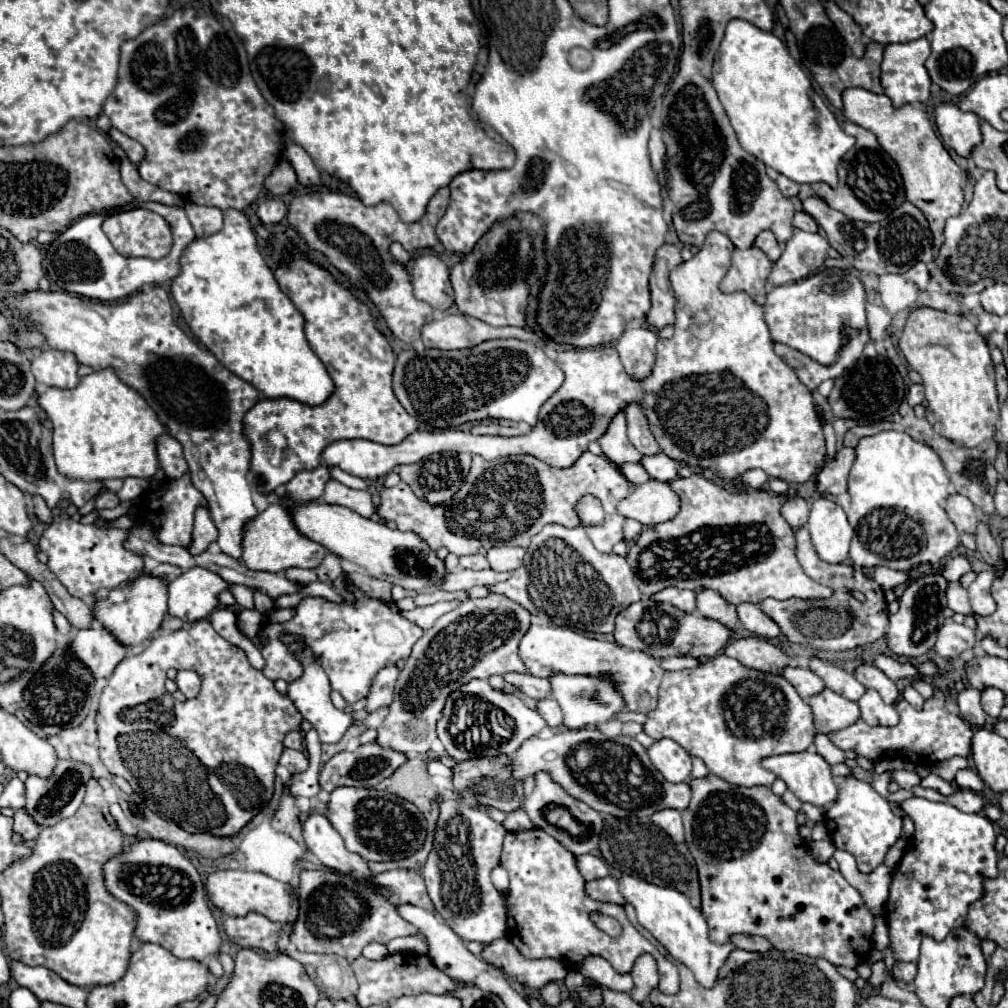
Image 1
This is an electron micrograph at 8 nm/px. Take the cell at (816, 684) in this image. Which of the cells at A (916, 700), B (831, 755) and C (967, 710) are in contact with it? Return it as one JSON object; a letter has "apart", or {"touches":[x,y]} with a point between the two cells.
{"A":"apart","B":"apart","C":"apart"}

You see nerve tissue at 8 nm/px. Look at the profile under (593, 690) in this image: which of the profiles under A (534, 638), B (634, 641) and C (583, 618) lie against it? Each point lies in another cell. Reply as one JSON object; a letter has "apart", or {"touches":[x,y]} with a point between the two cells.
{"A":{"touches":[594,677]},"B":"apart","C":"apart"}

